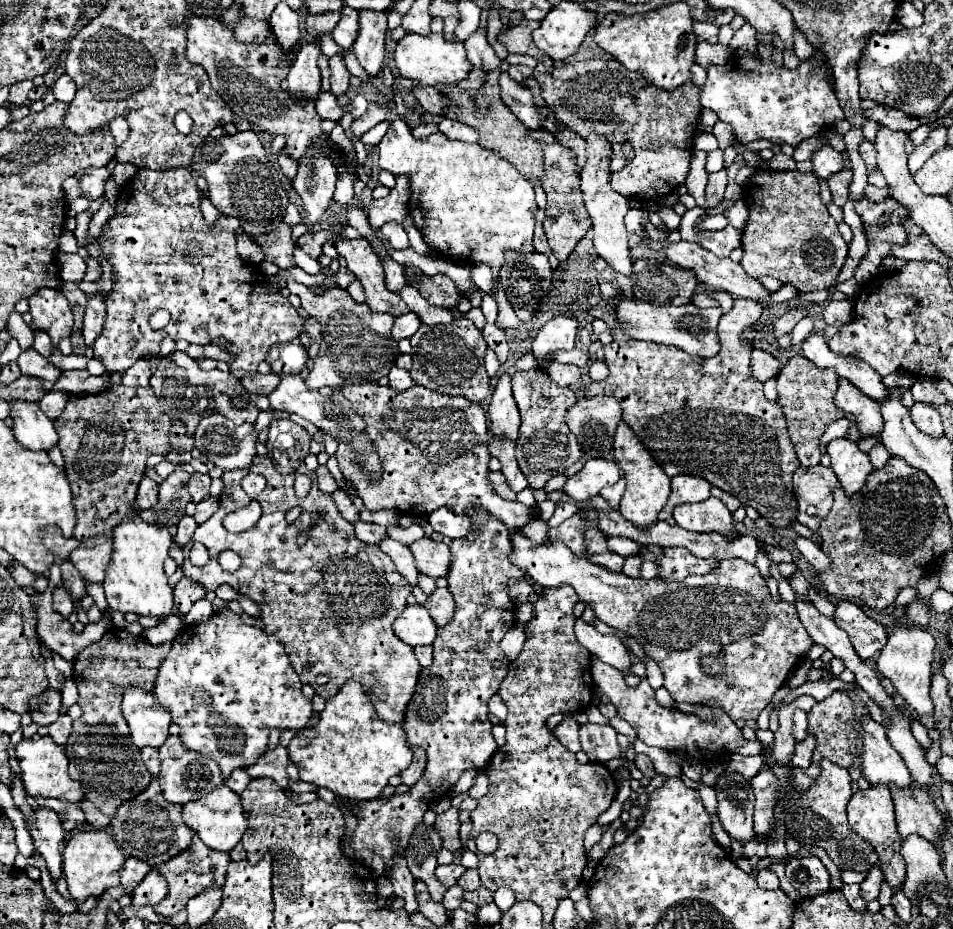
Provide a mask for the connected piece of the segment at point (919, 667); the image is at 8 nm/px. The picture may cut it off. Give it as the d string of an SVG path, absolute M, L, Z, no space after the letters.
M888 627L888 643L884 645L880 657L878 657L878 673L888 677L894 685L894 689L904 697L906 705L916 715L930 715L934 711L932 699L928 695L930 681L932 681L932 653L934 653L934 637L928 631L922 631L918 627Z

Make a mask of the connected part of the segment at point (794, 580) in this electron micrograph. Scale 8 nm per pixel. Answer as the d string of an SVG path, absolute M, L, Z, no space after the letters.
M796 569L796 573L790 577L790 587L794 589L794 593L796 593L798 597L804 597L804 599L808 599L808 601L810 601L810 597L808 597L810 583L808 583L808 579L802 575L802 571L800 571L800 569Z

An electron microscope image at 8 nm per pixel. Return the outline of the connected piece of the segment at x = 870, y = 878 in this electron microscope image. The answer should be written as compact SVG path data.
M876 865L876 867L872 867L872 869L868 871L866 879L860 883L862 897L864 897L866 901L876 899L876 897L878 897L878 893L880 893L880 883L882 883L882 871L880 871L880 867Z

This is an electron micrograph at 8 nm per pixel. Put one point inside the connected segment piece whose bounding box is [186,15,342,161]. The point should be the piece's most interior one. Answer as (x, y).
(247, 76)

